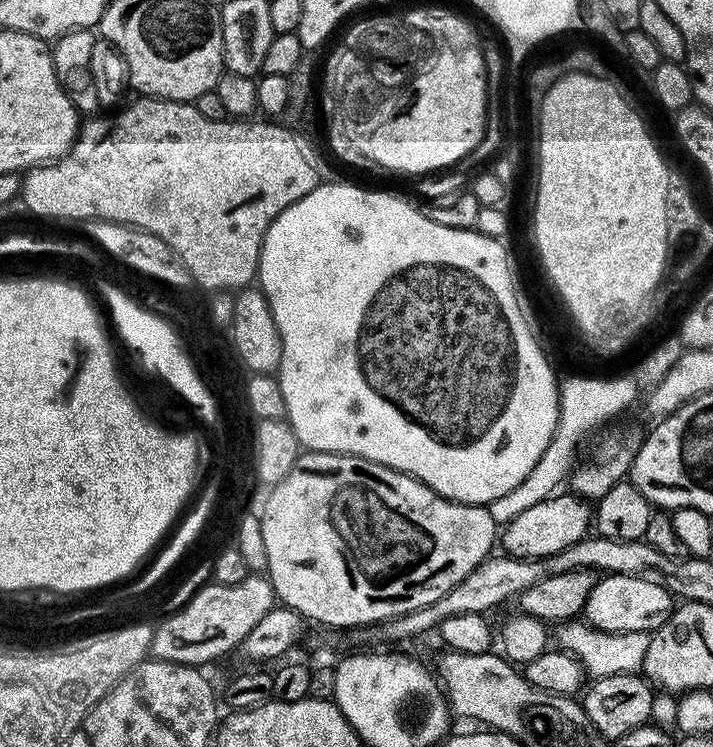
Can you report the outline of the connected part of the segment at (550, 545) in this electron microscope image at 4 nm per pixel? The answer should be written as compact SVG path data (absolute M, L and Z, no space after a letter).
M553 494L542 502L532 502L506 528L501 531L500 544L509 556L518 559L541 559L560 553L567 546L572 546L589 533L592 526L591 505L579 496Z

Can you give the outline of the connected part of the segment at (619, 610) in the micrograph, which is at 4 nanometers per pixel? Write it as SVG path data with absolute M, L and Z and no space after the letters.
M604 574L590 590L582 616L591 627L600 632L647 632L661 628L672 615L674 597L660 584L645 580L643 576L613 576Z

